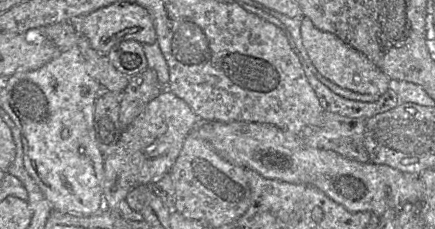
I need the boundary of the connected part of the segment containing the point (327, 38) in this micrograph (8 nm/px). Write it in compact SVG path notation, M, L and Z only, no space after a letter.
M303 17L301 37L310 60L318 72L334 84L371 96L381 96L389 88L390 78L377 68L365 55L355 50L336 35L321 31L309 18Z

